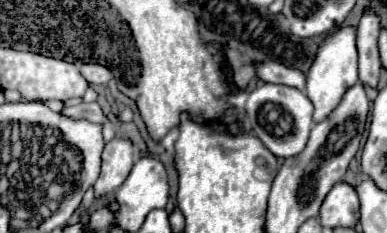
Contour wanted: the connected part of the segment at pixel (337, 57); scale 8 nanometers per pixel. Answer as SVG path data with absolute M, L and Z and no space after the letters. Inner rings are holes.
M342 26L338 32L328 34L320 54L306 76L306 96L314 104L314 122L322 122L340 104L342 96L350 86L358 82L358 54L356 54L356 28Z

